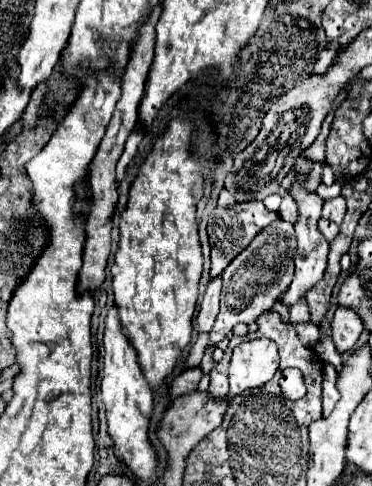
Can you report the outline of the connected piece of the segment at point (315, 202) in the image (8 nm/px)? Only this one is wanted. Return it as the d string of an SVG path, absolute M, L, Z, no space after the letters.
M300 155L296 161L294 161L294 165L292 165L292 171L296 173L296 181L290 185L290 195L292 195L292 199L296 201L296 205L298 205L298 219L296 219L296 223L294 223L294 229L296 229L296 237L298 237L298 249L296 249L296 255L294 255L294 263L296 263L296 273L294 273L294 281L292 281L292 285L286 289L286 293L284 293L284 305L286 307L292 307L300 297L304 297L306 295L306 291L312 287L312 285L316 285L320 279L322 279L322 275L324 275L324 269L326 269L326 257L328 257L328 241L324 239L324 235L320 233L320 229L318 229L318 221L320 221L320 215L322 215L322 205L324 205L324 199L322 197L318 197L314 191L308 191L306 187L304 187L304 181L308 179L308 175L310 175L310 165L306 165L308 163L308 157L306 155Z

